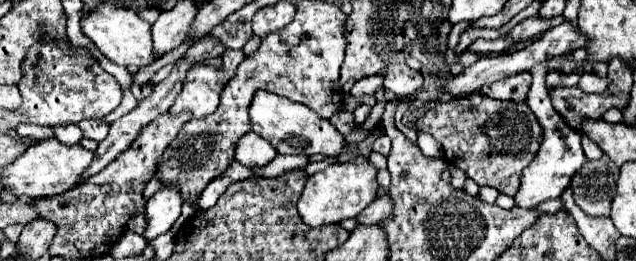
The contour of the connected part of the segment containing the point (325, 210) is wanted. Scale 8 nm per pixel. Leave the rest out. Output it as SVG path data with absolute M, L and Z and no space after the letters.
M356 156L348 162L330 164L324 172L312 174L298 200L298 212L302 220L308 226L324 226L324 224L342 222L346 218L356 218L376 198L378 192L376 174L378 170L364 156Z

